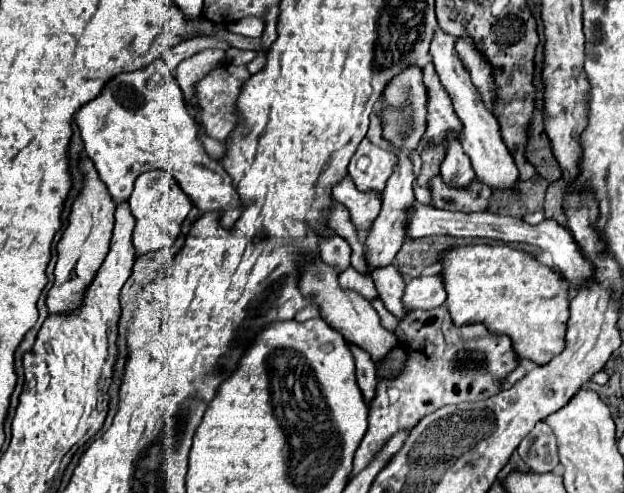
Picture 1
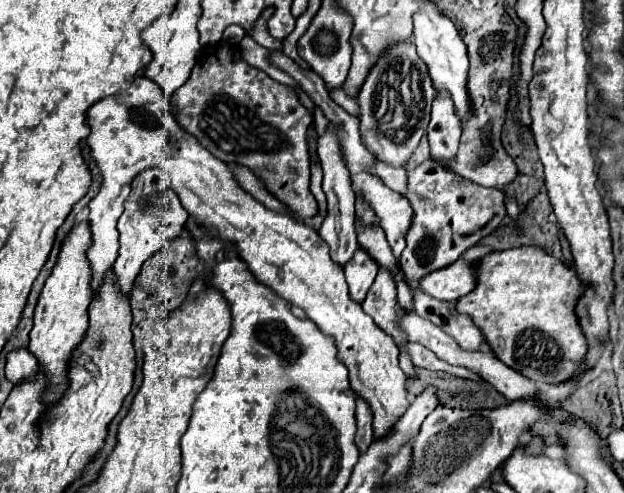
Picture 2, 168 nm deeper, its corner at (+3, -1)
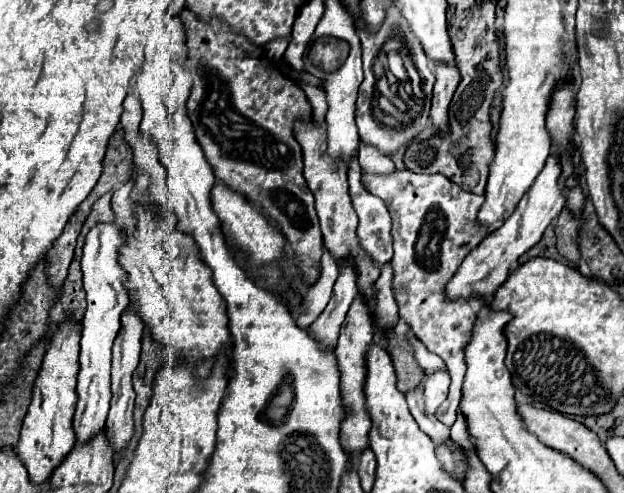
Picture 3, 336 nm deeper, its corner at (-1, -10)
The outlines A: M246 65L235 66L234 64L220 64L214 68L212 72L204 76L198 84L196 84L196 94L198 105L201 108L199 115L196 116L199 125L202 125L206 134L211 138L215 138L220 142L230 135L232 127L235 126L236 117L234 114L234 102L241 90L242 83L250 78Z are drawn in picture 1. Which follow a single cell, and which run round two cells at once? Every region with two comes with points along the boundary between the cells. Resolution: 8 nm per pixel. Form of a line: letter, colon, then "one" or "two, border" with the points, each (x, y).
A: one

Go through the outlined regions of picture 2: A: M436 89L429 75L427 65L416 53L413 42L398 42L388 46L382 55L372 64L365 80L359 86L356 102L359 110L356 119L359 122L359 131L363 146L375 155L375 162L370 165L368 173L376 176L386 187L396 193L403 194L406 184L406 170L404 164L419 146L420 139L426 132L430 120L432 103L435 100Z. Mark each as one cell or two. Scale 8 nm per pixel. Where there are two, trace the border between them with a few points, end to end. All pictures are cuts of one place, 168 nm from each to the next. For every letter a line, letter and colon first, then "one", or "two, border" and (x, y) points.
A: two, border (376, 158), (378, 157), (393, 166), (403, 166)

